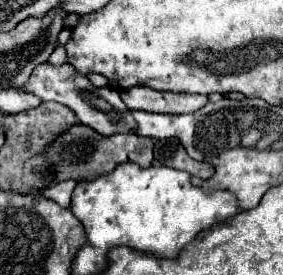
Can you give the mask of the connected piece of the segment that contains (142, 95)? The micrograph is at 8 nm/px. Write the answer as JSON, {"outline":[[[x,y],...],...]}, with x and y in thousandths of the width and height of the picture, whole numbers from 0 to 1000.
{"outline":[[[477,313],[428,335],[456,400],[569,407],[569,415],[668,415],[710,400],[739,356],[717,342],[668,335],[562,335],[519,313]]]}

